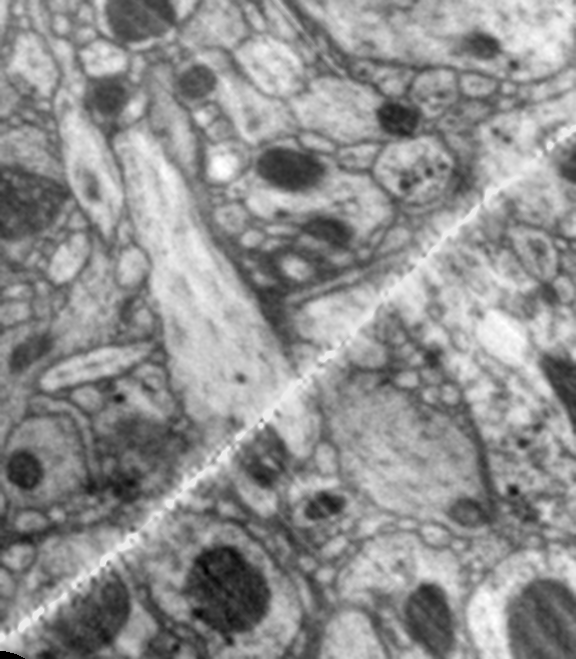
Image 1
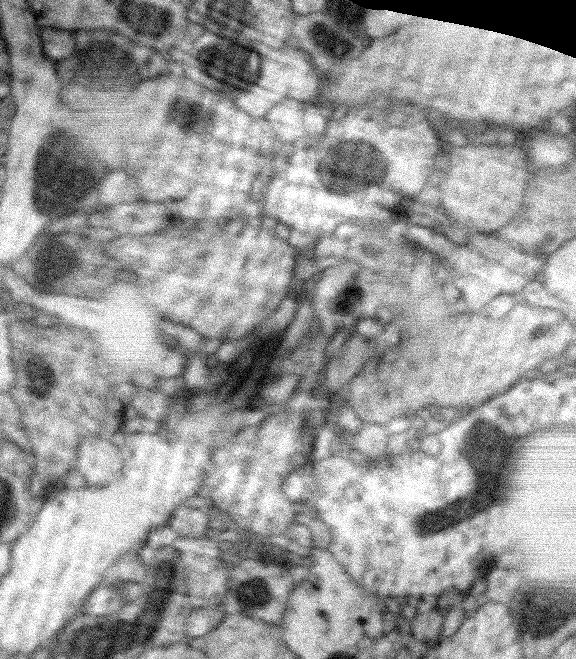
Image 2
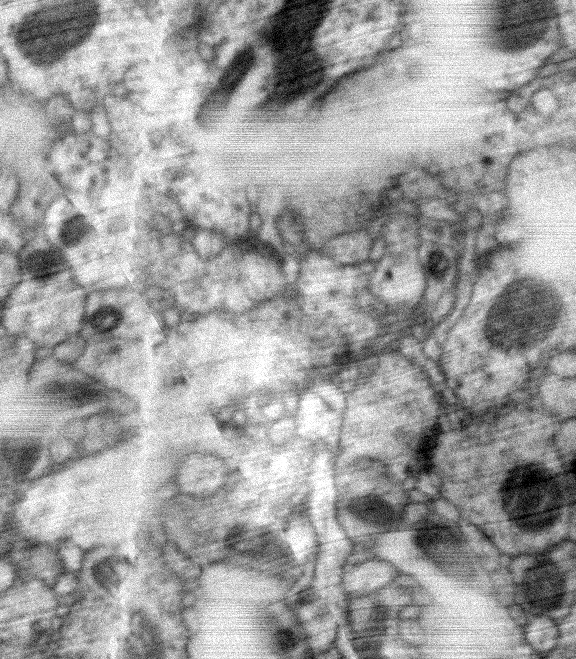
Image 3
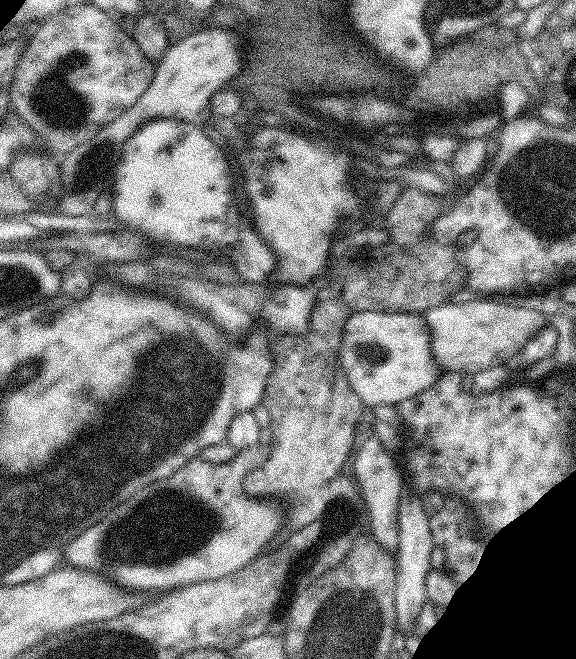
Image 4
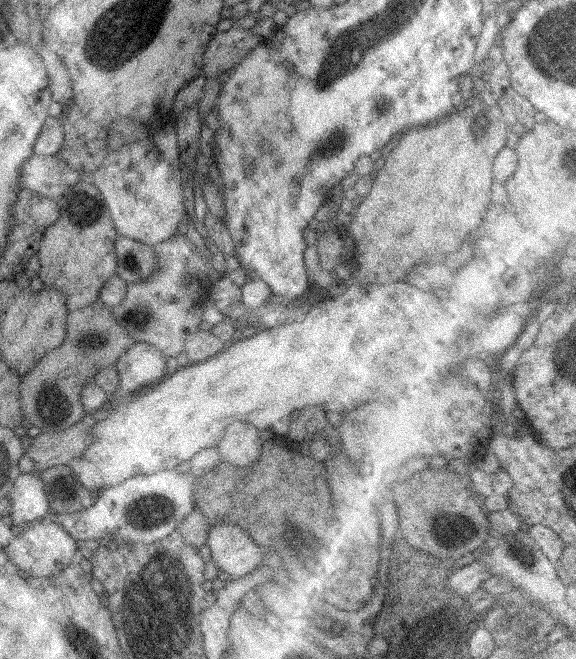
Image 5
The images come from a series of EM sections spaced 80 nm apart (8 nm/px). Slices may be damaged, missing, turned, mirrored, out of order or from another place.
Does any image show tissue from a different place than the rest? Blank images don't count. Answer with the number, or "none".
4

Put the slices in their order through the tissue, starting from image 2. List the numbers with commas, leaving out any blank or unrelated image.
2, 3, 5, 1

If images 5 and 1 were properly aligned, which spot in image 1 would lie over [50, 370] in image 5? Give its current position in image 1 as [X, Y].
[238, 78]

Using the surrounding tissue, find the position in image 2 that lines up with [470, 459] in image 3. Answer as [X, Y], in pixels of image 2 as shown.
[213, 179]

